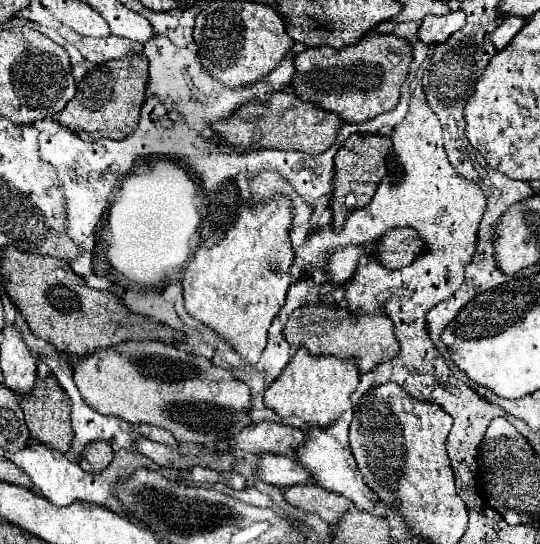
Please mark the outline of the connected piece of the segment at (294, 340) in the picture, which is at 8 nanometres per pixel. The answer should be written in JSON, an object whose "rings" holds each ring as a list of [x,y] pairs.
{"rings":[[[319,302],[319,322],[315,318],[311,322],[311,312],[315,312],[315,304],[305,304],[297,308],[289,316],[283,336],[291,344],[305,346],[313,356],[335,356],[343,360],[353,358],[359,374],[365,374],[373,366],[395,358],[395,354],[399,352],[399,342],[395,340],[393,334],[393,322],[383,314],[357,318],[355,314],[349,314],[345,308],[339,308],[337,304],[331,302]]]}

